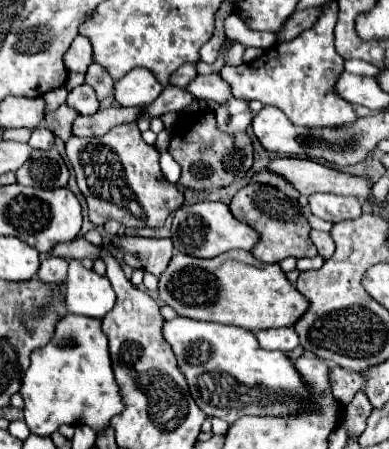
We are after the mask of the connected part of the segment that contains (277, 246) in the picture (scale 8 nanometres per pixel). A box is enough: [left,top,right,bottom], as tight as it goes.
[230,184,316,264]

